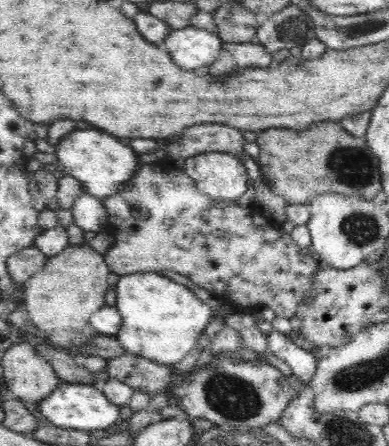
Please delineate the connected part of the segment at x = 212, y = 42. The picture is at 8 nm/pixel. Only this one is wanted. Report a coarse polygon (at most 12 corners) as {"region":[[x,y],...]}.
{"region":[[218,30],[171,31],[163,48],[183,70],[213,64]]}

